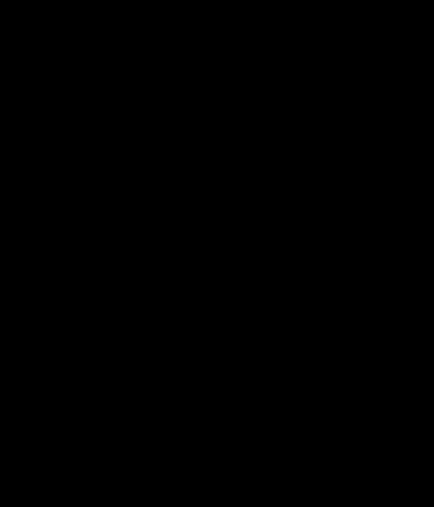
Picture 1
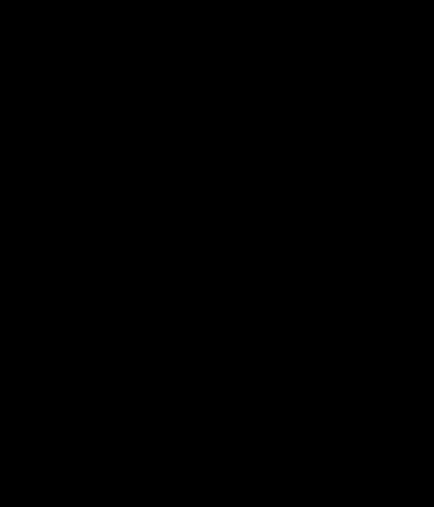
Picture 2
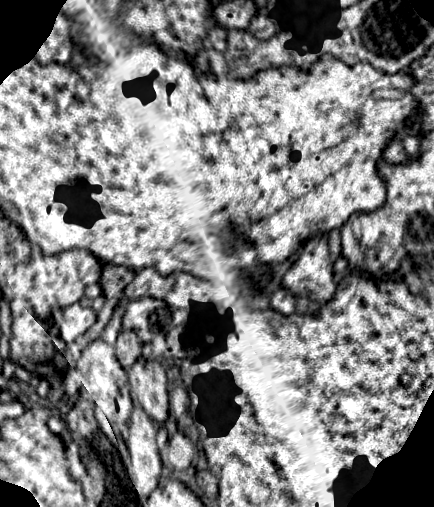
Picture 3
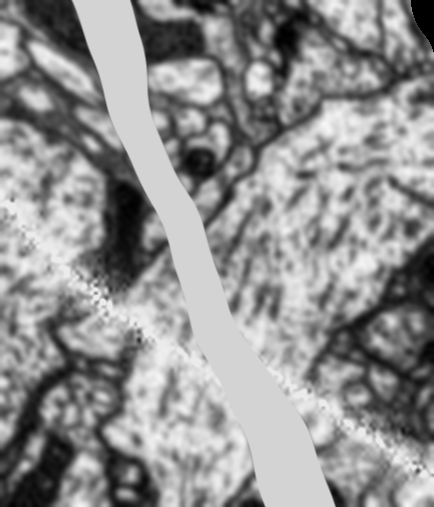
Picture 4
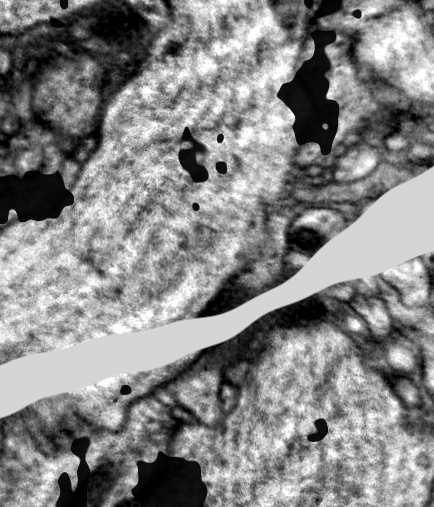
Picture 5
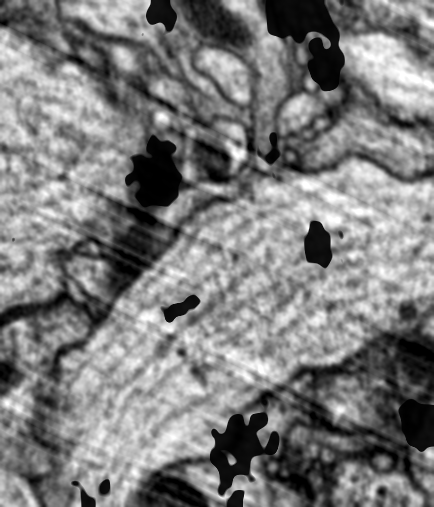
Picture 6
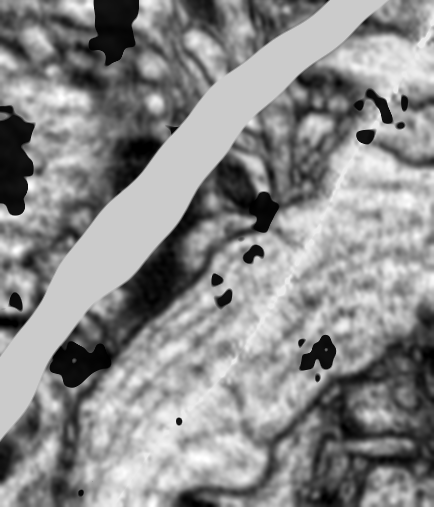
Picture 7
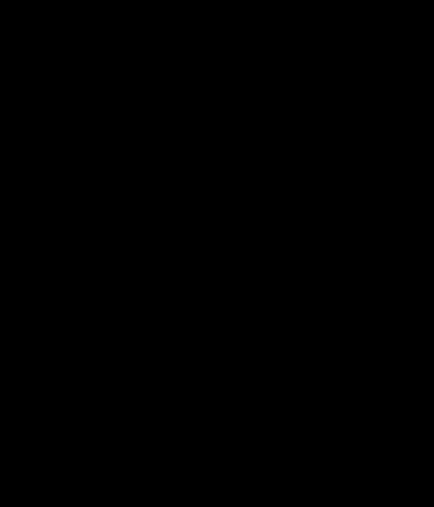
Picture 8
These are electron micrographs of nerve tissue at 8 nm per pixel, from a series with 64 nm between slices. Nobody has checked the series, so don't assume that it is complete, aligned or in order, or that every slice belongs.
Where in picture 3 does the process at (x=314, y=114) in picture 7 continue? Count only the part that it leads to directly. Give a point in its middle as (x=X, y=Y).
(x=77, y=318)

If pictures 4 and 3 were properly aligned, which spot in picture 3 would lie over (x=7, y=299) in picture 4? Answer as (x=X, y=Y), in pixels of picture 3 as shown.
(x=335, y=359)

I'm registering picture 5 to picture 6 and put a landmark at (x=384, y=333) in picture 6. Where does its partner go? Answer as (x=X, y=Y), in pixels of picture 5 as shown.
(x=148, y=66)

